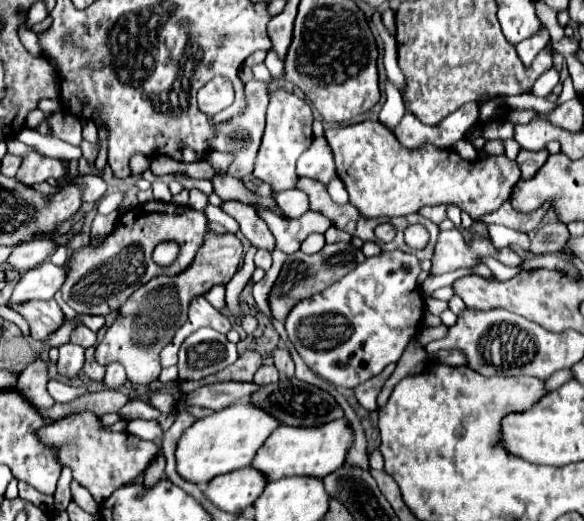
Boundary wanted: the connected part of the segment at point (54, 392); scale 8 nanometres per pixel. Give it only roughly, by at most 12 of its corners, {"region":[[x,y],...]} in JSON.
{"region":[[51,379],[47,385],[57,403],[69,403],[89,391]]}

